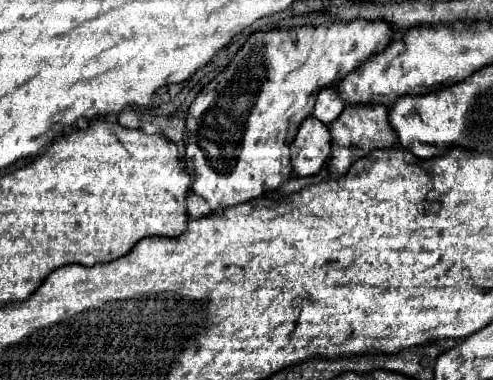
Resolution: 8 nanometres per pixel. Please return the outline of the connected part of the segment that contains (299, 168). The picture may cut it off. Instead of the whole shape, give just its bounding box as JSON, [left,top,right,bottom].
[290,116,330,176]

